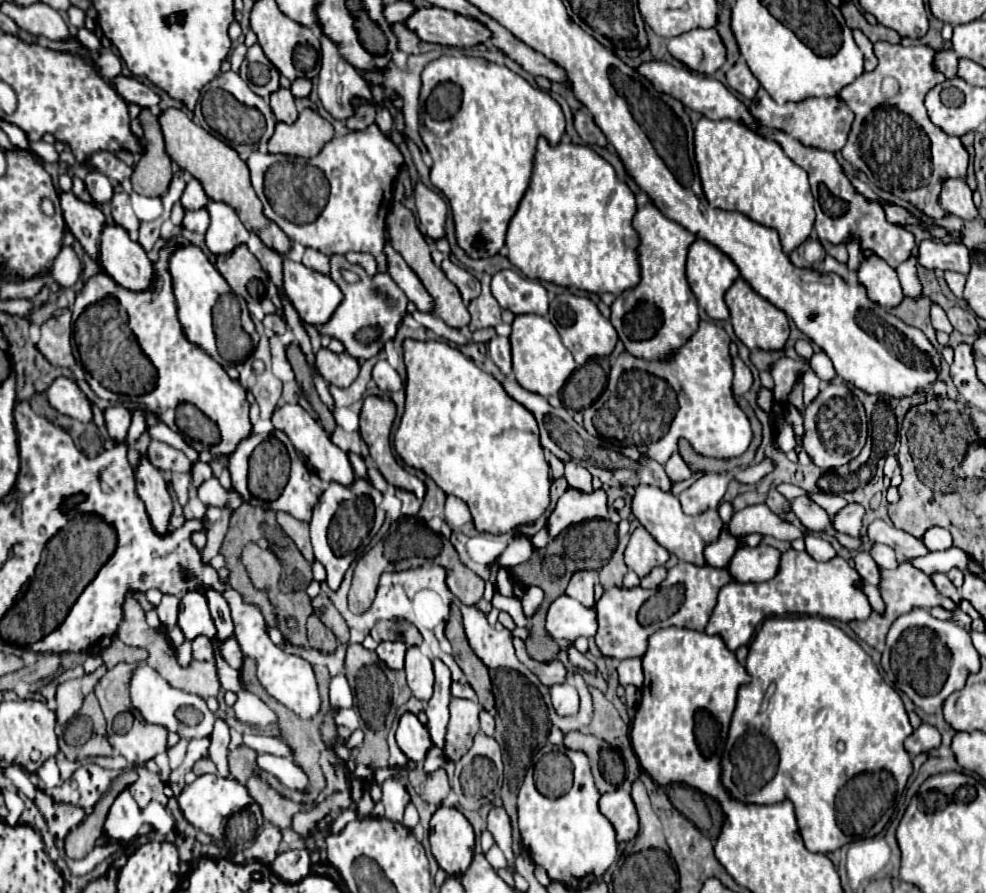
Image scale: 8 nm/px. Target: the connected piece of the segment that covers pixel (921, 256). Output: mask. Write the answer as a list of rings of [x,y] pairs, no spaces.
[[[923,239],[917,247],[917,263],[925,269],[951,269],[963,275],[969,273],[969,249],[963,243],[937,243]]]

